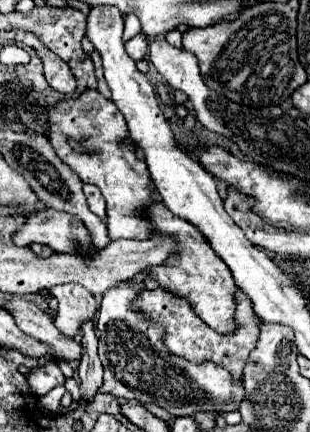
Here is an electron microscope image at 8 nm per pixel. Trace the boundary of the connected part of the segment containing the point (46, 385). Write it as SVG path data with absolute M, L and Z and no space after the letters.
M48 363L48 365L40 365L36 369L24 369L20 367L20 371L26 375L28 385L30 385L30 393L40 397L46 395L48 391L52 391L58 385L64 385L66 377L62 375L58 363Z

